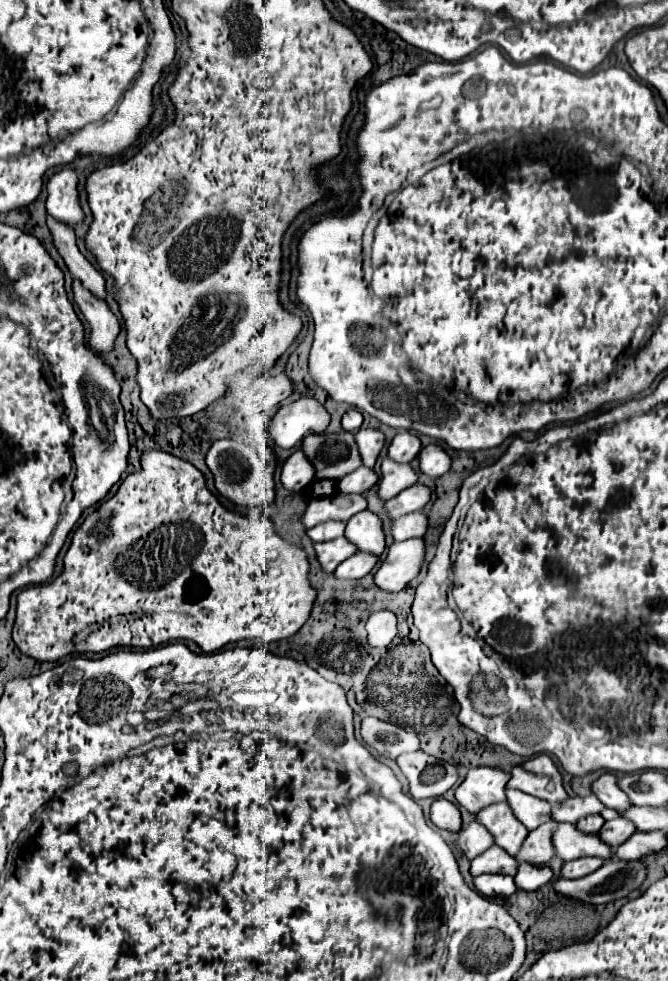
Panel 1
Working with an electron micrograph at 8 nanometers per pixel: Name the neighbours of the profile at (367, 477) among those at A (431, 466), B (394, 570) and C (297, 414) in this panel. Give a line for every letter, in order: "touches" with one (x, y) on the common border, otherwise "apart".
A: apart
B: apart
C: apart

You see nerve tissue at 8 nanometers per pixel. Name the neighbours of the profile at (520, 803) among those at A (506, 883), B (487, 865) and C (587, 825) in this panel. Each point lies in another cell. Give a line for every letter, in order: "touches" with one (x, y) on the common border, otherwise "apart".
A: apart
B: apart
C: apart

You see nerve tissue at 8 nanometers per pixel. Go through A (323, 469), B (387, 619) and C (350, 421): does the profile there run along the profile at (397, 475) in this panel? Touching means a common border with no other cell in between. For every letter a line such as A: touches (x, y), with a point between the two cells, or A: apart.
A: apart
B: apart
C: apart

